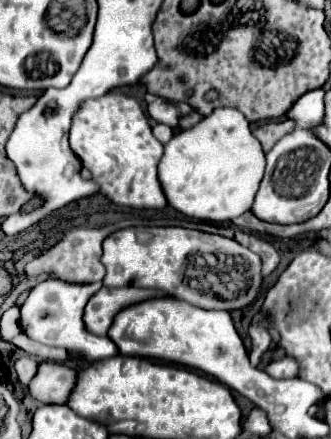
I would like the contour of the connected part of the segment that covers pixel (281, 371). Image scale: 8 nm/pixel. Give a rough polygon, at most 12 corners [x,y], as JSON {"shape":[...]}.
{"shape":[[281,357],[265,367],[273,379],[289,379],[297,375],[297,363]]}

